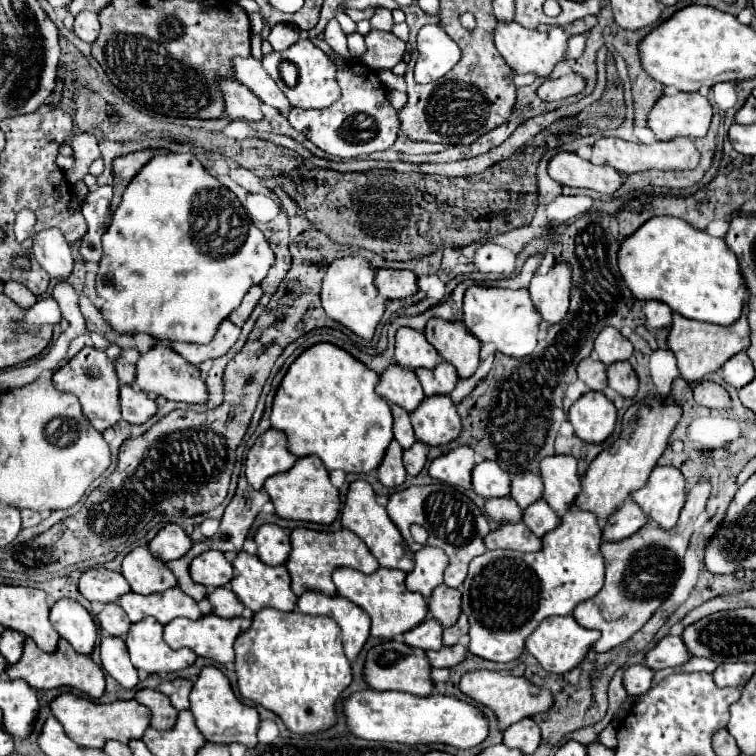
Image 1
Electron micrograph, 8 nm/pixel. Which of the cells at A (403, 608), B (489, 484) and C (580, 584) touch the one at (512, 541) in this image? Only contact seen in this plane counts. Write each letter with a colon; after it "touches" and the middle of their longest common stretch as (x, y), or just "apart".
A: apart
B: apart
C: touches (517, 550)

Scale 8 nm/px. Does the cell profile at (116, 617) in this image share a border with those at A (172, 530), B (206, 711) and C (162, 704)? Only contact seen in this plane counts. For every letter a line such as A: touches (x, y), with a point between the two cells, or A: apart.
A: apart
B: apart
C: apart

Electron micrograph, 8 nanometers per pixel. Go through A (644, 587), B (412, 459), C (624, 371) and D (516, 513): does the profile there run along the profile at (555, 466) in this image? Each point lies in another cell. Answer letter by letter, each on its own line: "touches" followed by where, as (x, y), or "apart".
A: apart
B: apart
C: apart
D: apart

